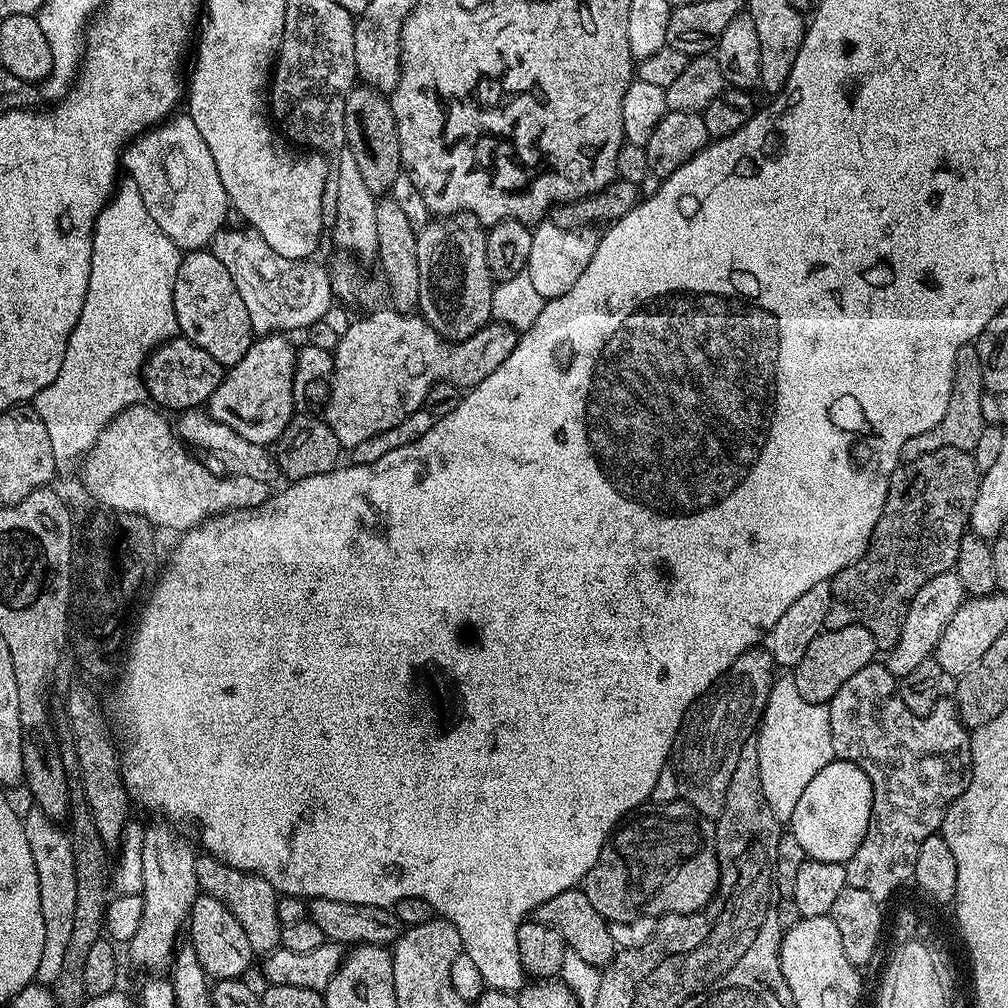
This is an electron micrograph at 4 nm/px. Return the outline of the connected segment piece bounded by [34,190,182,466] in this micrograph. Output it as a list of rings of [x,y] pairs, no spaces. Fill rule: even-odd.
[[[117,190],[108,199],[108,205],[98,214],[92,231],[92,261],[90,262],[90,286],[86,290],[86,302],[82,302],[82,314],[74,326],[66,346],[66,358],[62,358],[62,370],[58,378],[34,401],[36,412],[46,422],[50,433],[50,446],[54,446],[57,465],[72,464],[87,456],[98,434],[123,408],[141,403],[145,399],[144,371],[149,356],[168,340],[177,335],[174,314],[174,278],[178,274],[181,249],[166,234],[162,234],[158,222],[150,218],[142,194],[134,190]]]

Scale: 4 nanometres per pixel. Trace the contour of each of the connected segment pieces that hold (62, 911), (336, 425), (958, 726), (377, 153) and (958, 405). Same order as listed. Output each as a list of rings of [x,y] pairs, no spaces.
[[[32,810],[29,816],[23,817],[26,830],[26,842],[30,842],[30,854],[34,854],[34,870],[38,870],[38,882],[40,883],[40,901],[42,902],[42,914],[46,926],[46,942],[42,946],[42,962],[38,962],[36,980],[39,983],[50,986],[62,974],[62,962],[66,958],[66,946],[70,943],[70,932],[74,930],[74,912],[76,910],[76,863],[72,853],[72,841],[69,833],[60,829],[61,825],[50,819],[45,812]]]
[[[385,306],[381,312],[373,316],[364,316],[356,320],[348,329],[340,332],[340,341],[332,353],[334,374],[332,389],[328,395],[328,403],[322,409],[323,419],[328,421],[330,430],[334,430],[334,438],[338,438],[341,449],[350,450],[358,446],[358,442],[366,442],[366,438],[374,438],[374,434],[382,434],[382,430],[390,430],[390,426],[398,426],[402,418],[421,411],[431,388],[440,381],[448,381],[461,390],[473,388],[482,382],[506,358],[510,358],[510,350],[514,350],[518,339],[517,329],[509,324],[489,322],[479,328],[472,336],[455,342],[439,336],[424,317],[410,312],[397,312]]]
[[[880,662],[867,664],[862,670],[858,670],[858,674],[854,674],[854,678],[849,678],[842,685],[842,690],[838,690],[838,694],[834,694],[834,698],[828,701],[826,707],[830,714],[830,742],[836,751],[835,759],[854,762],[854,766],[861,768],[866,774],[866,778],[870,778],[872,783],[872,813],[870,814],[870,822],[866,826],[866,834],[862,838],[858,850],[854,850],[852,857],[843,863],[846,870],[846,882],[849,888],[866,890],[866,894],[870,894],[878,901],[890,900],[892,889],[899,886],[900,880],[904,880],[908,876],[908,872],[911,872],[912,859],[916,854],[918,843],[937,835],[943,829],[944,816],[948,813],[949,806],[964,793],[966,786],[970,782],[972,777],[972,737],[970,729],[961,722],[960,715],[956,709],[955,699],[952,698],[941,698],[934,706],[934,710],[930,710],[924,716],[919,716],[910,710],[906,710],[906,702],[902,702],[900,697],[897,677],[893,676],[892,671]]]
[[[353,86],[350,90],[344,115],[344,142],[350,154],[354,154],[354,162],[366,181],[367,189],[377,194],[387,193],[394,178],[402,174],[402,165],[392,105],[381,89]]]
[[[975,343],[962,346],[962,350],[958,350],[956,355],[950,406],[946,406],[946,414],[942,414],[942,422],[938,422],[938,426],[926,430],[926,434],[918,434],[914,438],[910,438],[910,442],[906,442],[906,446],[902,446],[900,451],[901,461],[907,462],[922,454],[930,454],[930,450],[942,450],[943,448],[972,452],[974,446],[978,446],[978,438],[985,425],[982,414],[982,402],[985,395],[982,382],[982,362],[978,358]]]

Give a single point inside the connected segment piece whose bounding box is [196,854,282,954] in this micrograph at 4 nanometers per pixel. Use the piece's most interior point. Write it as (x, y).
(251, 899)

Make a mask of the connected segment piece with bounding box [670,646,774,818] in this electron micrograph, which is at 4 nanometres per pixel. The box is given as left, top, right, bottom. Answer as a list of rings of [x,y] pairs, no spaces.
[[[767,647],[748,648],[685,712],[678,734],[672,743],[670,764],[671,767],[676,767],[676,788],[680,791],[677,792],[679,799],[690,805],[701,816],[716,818],[724,809],[726,790],[738,766],[738,754],[742,754],[742,746],[746,746],[746,742],[753,739],[757,731],[760,717],[764,715],[766,698],[772,689],[773,679],[774,665]]]

